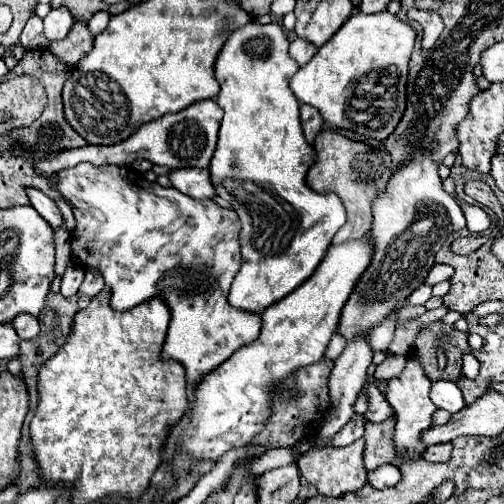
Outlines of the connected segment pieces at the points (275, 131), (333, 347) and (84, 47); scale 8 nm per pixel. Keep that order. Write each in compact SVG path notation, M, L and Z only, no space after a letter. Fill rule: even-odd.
M251 20L229 36L215 62L215 78L221 84L217 104L225 110L225 116L221 120L219 140L209 164L209 174L217 196L227 200L241 220L239 244L243 264L231 284L229 304L251 312L263 312L267 306L303 284L323 260L337 230L345 224L345 208L341 198L335 192L315 192L305 180L309 168L317 160L317 154L303 136L299 100L289 88L289 80L299 66L289 56L287 48L289 40L279 24L259 24L257 20ZM235 180L251 180L259 186L235 186Z
M335 332L335 334L333 334L333 338L331 338L331 342L329 342L329 346L327 346L327 350L325 350L325 356L327 356L327 358L331 358L331 360L335 360L335 358L343 352L345 342L347 342L347 340L345 340L339 332Z
M75 22L73 28L69 30L69 34L63 40L51 42L47 46L47 50L51 54L55 54L61 62L65 62L67 66L75 66L89 50L93 48L93 36L87 30L87 24L79 24Z

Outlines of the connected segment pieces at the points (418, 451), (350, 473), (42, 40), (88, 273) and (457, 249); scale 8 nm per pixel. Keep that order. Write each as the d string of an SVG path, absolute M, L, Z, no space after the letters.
M407 358L407 366L401 372L401 376L393 378L387 382L387 392L385 398L395 410L395 430L393 430L393 444L397 452L397 460L403 464L407 460L417 460L425 452L425 442L423 442L423 432L431 428L431 416L435 412L435 404L429 400L429 388L431 382L423 374L423 368L419 362L413 362Z
M355 440L353 444L345 446L345 448L323 448L323 450L309 450L305 452L297 466L301 470L301 474L305 476L305 480L317 488L317 492L321 492L323 496L331 496L331 498L337 498L345 492L357 492L361 490L367 482L365 482L365 476L367 476L367 470L365 470L365 464L363 464L363 446L365 446L365 440Z
M33 14L27 20L27 24L25 24L23 32L21 32L21 40L19 42L27 50L41 50L41 48L45 48L49 44L49 40L43 36L43 20L37 14Z
M87 268L87 270L85 270L85 280L83 280L81 288L79 288L79 294L85 294L85 296L93 298L95 294L99 294L99 292L103 290L103 286L105 286L103 276L101 276L97 270Z
M469 236L469 238L457 238L453 240L451 244L451 250L455 254L461 254L461 256L467 256L471 252L475 252L477 248L481 248L485 244L486 237L483 236Z

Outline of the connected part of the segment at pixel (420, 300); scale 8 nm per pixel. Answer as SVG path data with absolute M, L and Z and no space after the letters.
M421 286L421 288L417 288L417 290L407 298L407 304L409 304L409 306L423 306L429 298L431 298L431 286Z

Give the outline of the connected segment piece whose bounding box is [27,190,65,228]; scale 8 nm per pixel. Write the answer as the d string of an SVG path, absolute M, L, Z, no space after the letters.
M27 190L29 192L29 200L31 200L31 206L35 206L35 210L53 226L53 228L59 228L59 226L63 226L63 214L61 214L61 210L57 208L57 204L49 198L49 196L45 196L45 194L41 194L39 190Z

